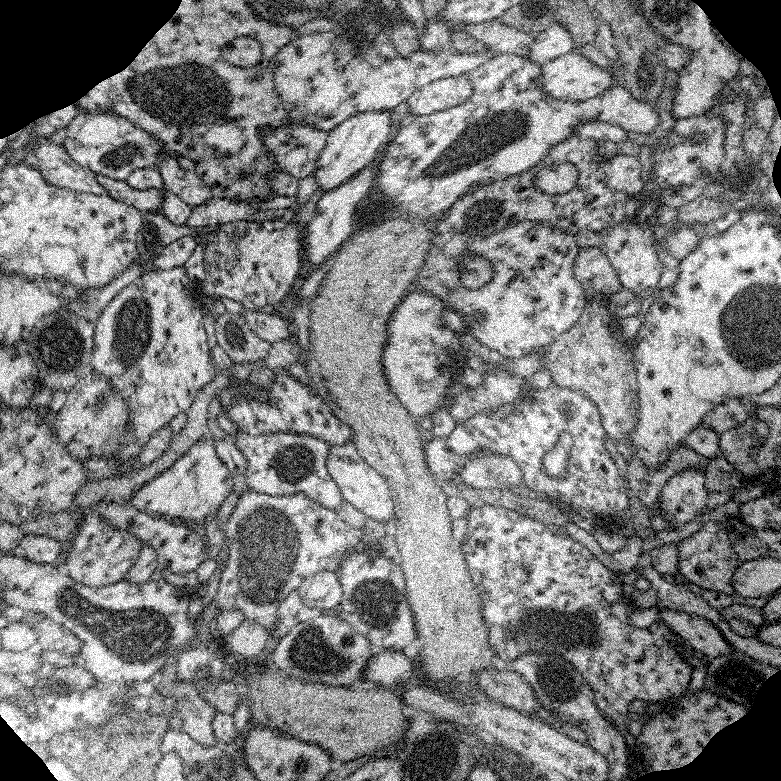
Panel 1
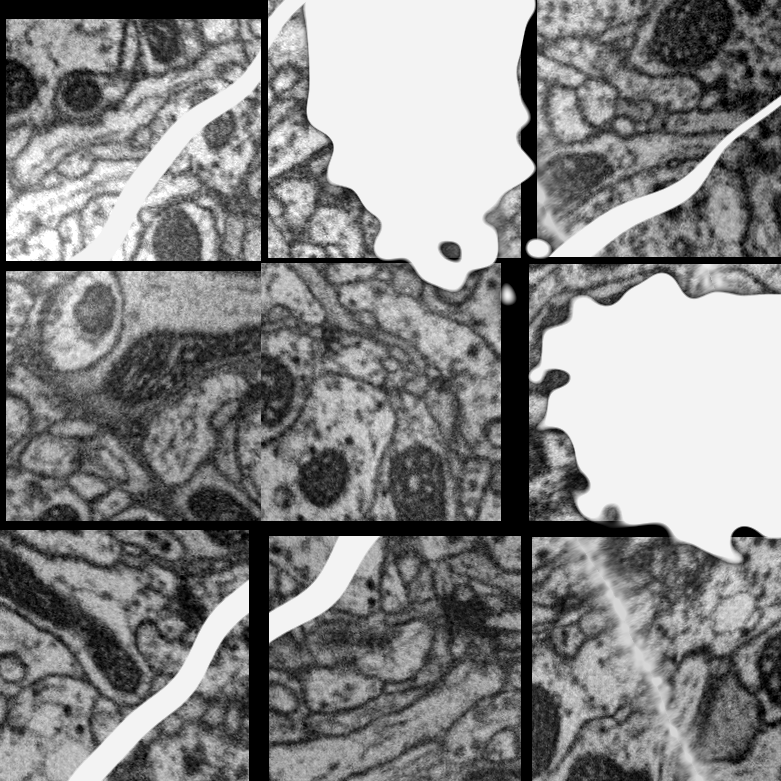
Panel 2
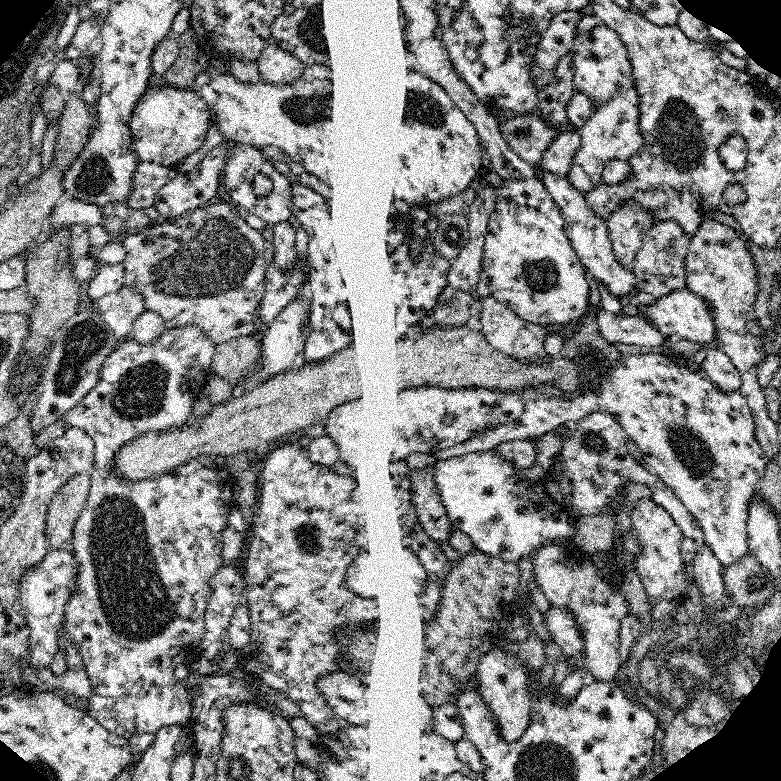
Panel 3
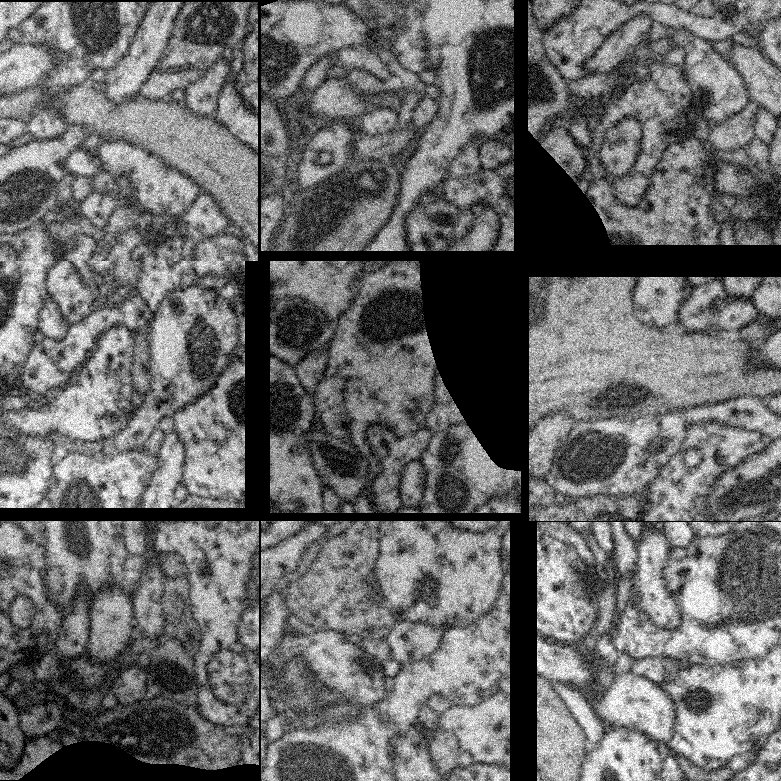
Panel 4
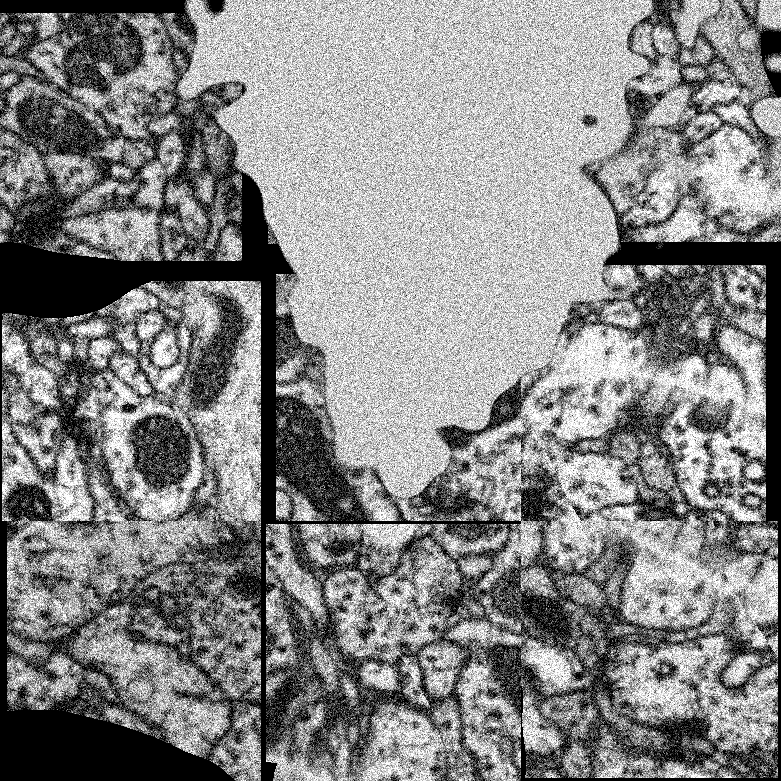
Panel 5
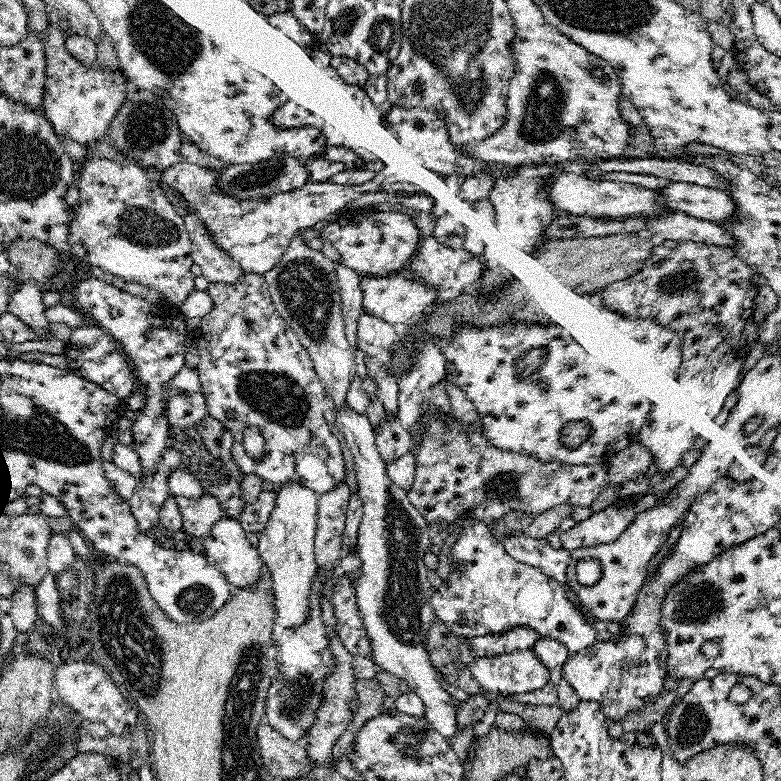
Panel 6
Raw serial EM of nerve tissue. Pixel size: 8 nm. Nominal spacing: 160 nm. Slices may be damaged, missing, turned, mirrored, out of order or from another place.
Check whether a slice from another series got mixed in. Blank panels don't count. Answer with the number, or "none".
none

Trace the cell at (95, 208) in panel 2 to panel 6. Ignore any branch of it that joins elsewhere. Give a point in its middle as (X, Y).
(17, 71)

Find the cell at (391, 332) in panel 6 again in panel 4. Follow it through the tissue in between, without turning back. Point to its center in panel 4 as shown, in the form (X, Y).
(202, 96)

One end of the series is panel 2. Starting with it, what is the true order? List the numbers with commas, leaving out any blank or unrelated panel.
2, 6, 4, 1, 3, 5

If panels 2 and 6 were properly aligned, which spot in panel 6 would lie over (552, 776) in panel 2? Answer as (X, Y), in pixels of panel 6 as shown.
(541, 17)

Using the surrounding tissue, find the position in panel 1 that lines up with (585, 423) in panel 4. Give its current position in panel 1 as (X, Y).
(524, 672)

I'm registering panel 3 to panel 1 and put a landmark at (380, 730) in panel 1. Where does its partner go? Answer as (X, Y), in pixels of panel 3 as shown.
(6, 423)

